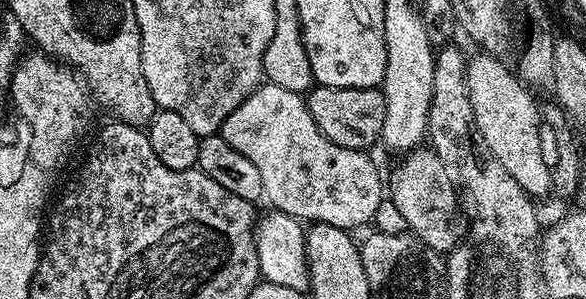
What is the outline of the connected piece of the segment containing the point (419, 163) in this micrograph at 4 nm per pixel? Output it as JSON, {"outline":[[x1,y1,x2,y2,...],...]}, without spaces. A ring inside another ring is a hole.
{"outline":[[428,146,412,149,401,160,404,161,401,162,400,169,393,174,392,184,390,180,390,199,394,206,398,206,402,218,406,218,411,235,436,252,451,252,458,243,456,232,452,229,452,219,456,216,457,188,453,173,439,154]]}

